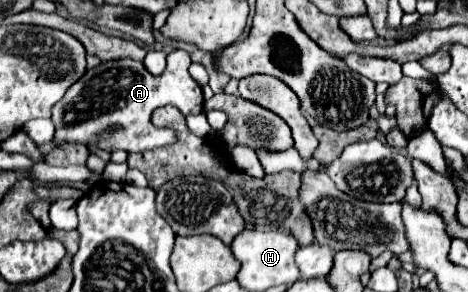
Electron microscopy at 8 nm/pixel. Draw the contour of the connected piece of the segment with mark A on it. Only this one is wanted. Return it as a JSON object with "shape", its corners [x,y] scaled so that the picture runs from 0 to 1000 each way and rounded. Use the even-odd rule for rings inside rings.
{"shape":[[[372,168],[359,182],[359,223],[346,257],[325,257],[308,216],[286,202],[248,202],[222,209],[201,236],[188,236],[184,257],[141,312],[132,346],[111,373],[111,414],[120,428],[120,462],[107,490],[85,497],[90,524],[111,517],[124,490],[162,483],[162,490],[205,490],[226,517],[265,510],[265,517],[312,517],[380,483],[376,449],[338,442],[325,428],[321,394],[342,360],[372,360],[389,387],[427,387],[436,360],[427,291],[406,264],[406,188],[397,175]],[[256,428],[256,449],[235,435]]]}

